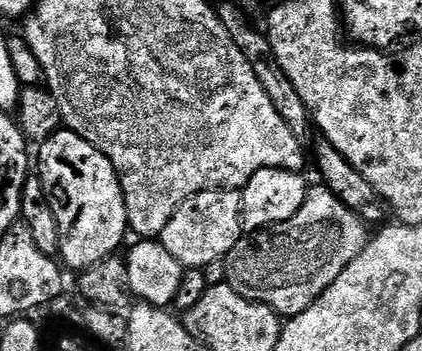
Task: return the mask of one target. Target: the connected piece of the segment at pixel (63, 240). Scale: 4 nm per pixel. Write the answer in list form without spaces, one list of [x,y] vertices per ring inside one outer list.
[[[69,129],[58,130],[55,135],[48,137],[48,141],[44,141],[37,151],[36,174],[42,178],[48,205],[52,205],[52,213],[56,217],[58,255],[61,262],[66,267],[70,266],[74,273],[81,273],[86,268],[111,258],[117,252],[114,250],[121,245],[122,238],[128,235],[124,193],[112,161],[108,157],[104,157],[104,153],[100,153],[100,149],[96,149],[96,145],[84,141],[84,137],[80,137],[75,131]]]

